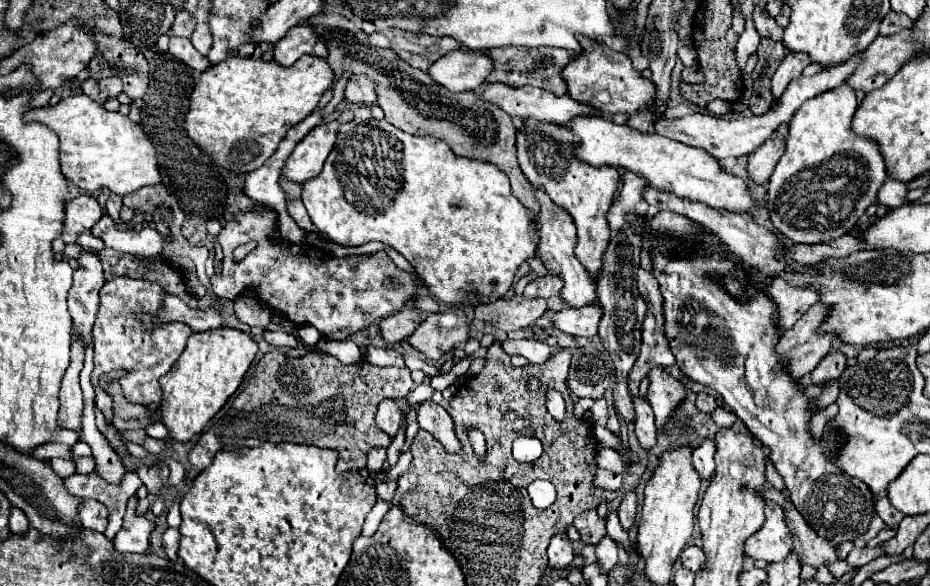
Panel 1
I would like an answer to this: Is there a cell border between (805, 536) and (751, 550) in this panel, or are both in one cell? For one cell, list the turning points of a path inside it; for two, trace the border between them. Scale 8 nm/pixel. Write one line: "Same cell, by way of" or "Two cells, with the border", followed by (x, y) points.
Two cells, with the border (782, 506), (788, 528), (790, 529), (793, 538), (792, 550)

